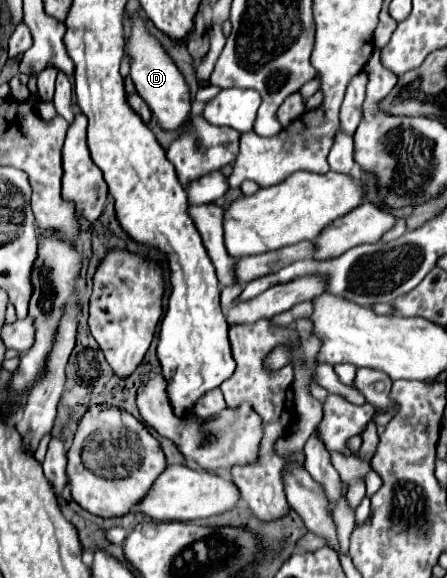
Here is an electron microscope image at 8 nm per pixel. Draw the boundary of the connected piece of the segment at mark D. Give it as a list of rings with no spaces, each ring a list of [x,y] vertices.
[[[134,16],[130,24],[130,32],[126,38],[126,52],[132,58],[132,70],[130,76],[134,80],[136,90],[144,98],[144,102],[150,106],[152,114],[158,120],[158,126],[162,130],[170,132],[182,132],[184,126],[190,124],[192,120],[192,102],[190,102],[190,88],[182,76],[182,72],[176,68],[176,64],[170,60],[170,56],[164,52],[160,42],[150,36],[144,28],[144,22]]]

